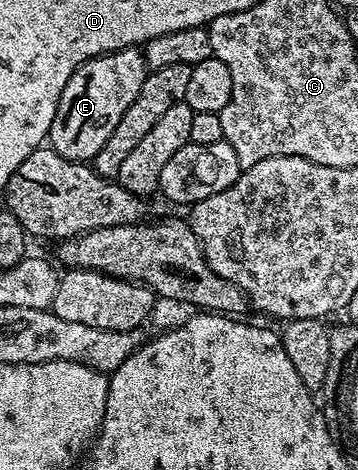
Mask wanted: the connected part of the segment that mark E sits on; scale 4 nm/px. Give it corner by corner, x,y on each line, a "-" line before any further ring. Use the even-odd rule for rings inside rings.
134,46
90,58
78,66
59,97
49,135
51,149
70,162
90,163
101,152
105,140
109,140
113,128
117,128
121,116
125,116
129,104
137,100
137,92
141,92
148,73
142,49

